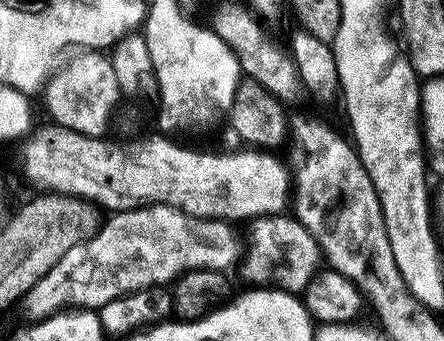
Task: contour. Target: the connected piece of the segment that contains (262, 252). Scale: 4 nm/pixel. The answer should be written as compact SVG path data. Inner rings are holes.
M287 214L258 216L252 221L251 227L253 229L249 232L249 240L253 245L247 248L250 285L272 286L294 294L304 293L317 275L323 260L321 247L313 235L298 220Z

